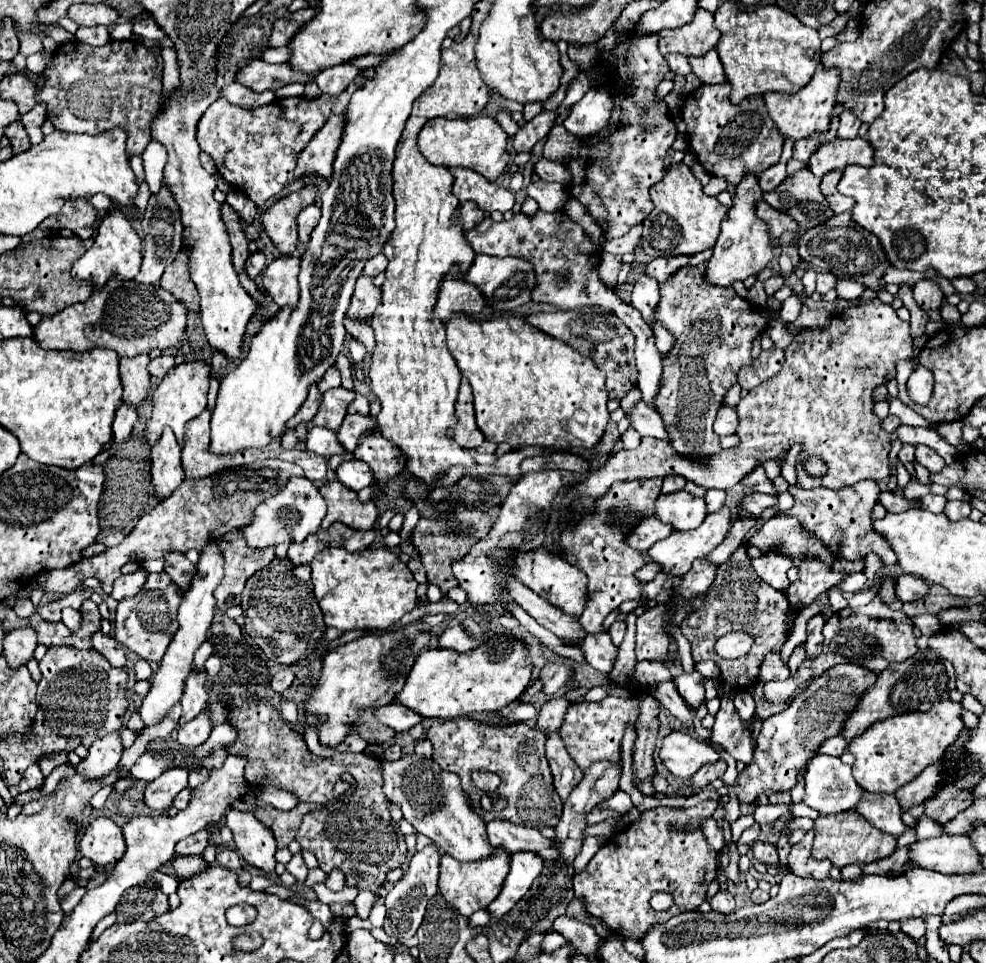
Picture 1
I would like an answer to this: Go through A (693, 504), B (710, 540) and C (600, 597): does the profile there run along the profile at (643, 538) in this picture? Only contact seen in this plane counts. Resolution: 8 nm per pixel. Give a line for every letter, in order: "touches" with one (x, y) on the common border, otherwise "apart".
A: touches (663, 522)
B: touches (659, 540)
C: touches (629, 530)

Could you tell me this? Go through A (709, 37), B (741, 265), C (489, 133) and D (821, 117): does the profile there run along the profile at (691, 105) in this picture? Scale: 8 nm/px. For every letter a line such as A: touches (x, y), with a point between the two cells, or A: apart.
A: apart
B: touches (744, 177)
C: apart
D: touches (771, 118)

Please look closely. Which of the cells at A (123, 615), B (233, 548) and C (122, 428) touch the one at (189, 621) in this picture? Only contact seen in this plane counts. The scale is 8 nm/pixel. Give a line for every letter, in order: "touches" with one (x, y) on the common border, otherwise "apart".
A: touches (176, 631)
B: touches (223, 573)
C: apart

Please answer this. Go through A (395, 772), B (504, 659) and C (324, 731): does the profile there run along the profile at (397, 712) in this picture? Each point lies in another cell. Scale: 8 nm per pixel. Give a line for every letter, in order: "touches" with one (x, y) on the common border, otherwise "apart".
A: apart
B: touches (410, 708)
C: touches (383, 722)

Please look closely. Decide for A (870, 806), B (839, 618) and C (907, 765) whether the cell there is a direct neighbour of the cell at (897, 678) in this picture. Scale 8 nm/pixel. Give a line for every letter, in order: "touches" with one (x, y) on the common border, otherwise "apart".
A: apart
B: touches (898, 663)
C: touches (898, 714)

